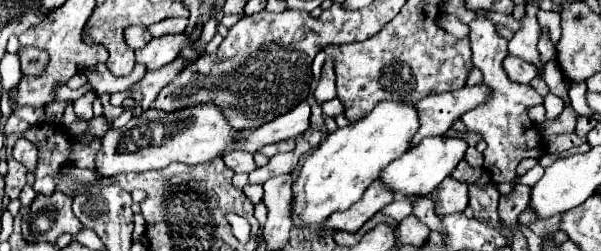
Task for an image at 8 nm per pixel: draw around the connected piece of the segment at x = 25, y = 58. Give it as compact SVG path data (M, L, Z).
M20 48L18 56L24 74L40 74L44 70L44 64L48 64L48 54L36 48Z

